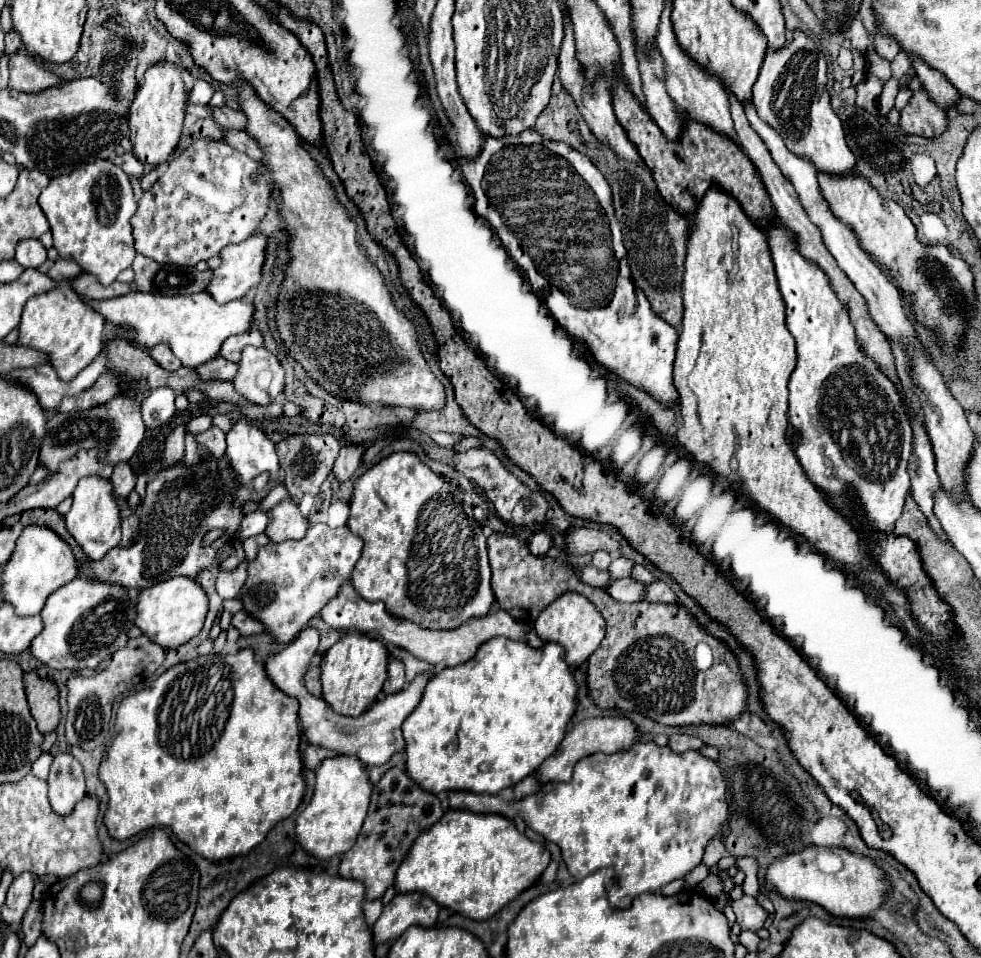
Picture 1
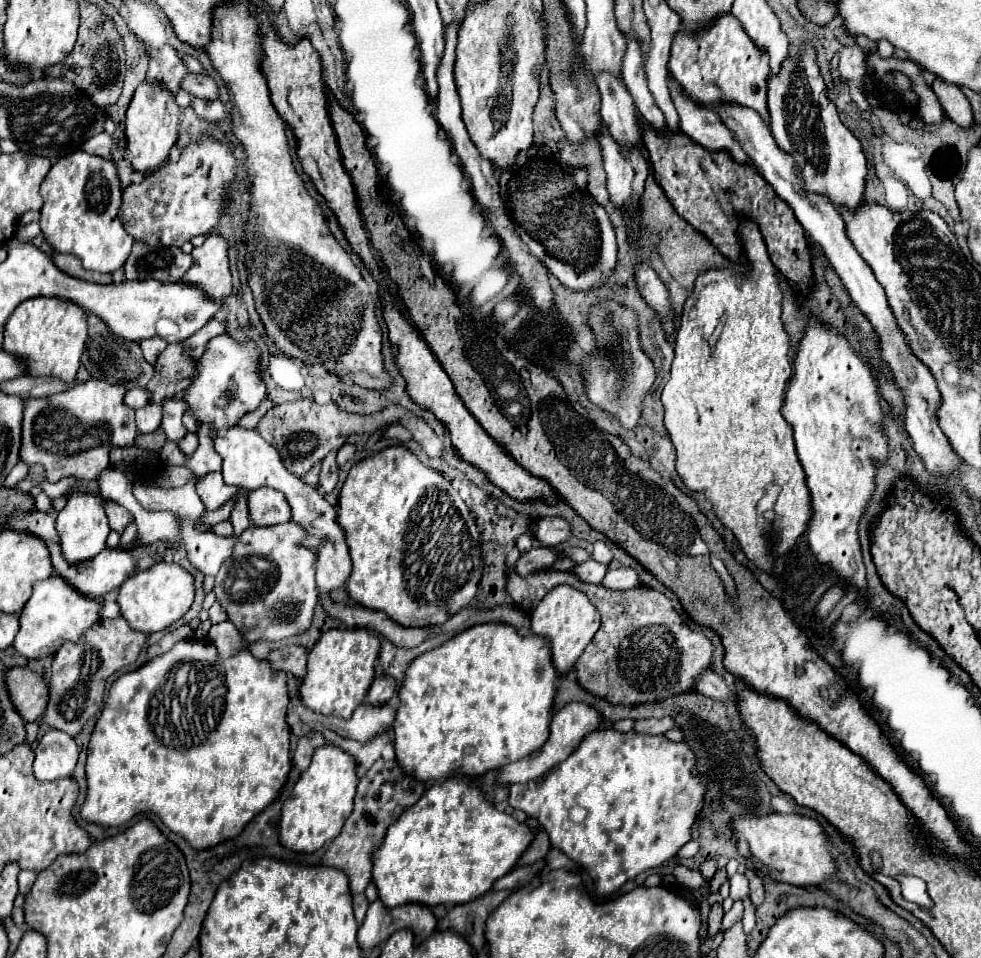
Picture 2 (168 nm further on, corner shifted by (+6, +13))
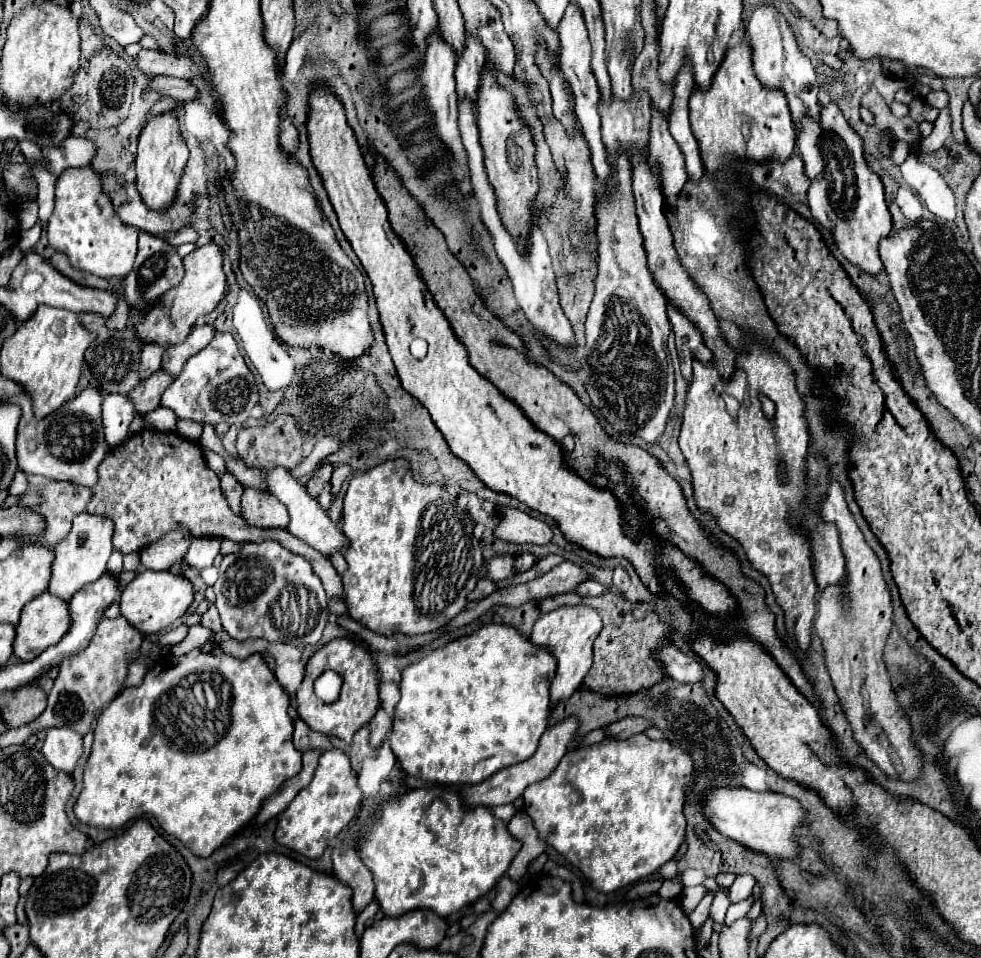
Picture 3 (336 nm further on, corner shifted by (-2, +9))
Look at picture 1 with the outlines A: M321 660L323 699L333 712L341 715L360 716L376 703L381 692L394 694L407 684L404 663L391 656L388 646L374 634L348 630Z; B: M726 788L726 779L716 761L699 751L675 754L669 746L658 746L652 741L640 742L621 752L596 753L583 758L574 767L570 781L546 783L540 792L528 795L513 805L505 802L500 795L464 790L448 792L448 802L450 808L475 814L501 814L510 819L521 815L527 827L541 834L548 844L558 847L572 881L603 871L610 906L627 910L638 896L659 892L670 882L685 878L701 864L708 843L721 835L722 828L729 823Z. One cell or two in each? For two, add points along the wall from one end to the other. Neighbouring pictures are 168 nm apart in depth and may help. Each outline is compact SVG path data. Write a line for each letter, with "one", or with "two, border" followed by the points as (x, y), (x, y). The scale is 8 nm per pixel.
A: two, border (390, 655), (386, 667), (387, 677), (382, 687), (383, 691)
B: one

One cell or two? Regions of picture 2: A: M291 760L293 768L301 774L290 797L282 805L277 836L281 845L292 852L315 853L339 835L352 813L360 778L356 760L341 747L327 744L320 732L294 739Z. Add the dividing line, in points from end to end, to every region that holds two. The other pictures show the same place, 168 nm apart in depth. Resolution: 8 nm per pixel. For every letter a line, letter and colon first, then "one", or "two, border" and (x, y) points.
A: two, border (327, 744), (322, 744), (312, 753), (309, 764), (301, 772)

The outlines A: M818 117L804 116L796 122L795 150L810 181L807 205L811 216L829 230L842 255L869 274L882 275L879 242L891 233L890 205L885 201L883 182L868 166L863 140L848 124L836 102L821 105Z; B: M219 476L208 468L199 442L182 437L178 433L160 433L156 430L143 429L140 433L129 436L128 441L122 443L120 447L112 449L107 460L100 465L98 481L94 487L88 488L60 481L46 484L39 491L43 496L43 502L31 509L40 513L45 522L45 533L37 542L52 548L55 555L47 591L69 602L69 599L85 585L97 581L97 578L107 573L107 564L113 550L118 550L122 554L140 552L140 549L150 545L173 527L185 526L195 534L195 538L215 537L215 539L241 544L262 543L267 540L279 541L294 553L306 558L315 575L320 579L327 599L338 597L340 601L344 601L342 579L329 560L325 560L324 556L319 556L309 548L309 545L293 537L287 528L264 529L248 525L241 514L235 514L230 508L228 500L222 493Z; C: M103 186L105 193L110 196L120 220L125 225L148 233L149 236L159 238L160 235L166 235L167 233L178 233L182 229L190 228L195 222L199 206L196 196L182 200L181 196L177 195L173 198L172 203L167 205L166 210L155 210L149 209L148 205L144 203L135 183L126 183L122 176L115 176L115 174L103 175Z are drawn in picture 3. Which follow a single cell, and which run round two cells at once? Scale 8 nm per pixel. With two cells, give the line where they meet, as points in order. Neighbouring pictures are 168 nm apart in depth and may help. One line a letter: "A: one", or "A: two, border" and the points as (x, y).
A: one
B: two, border (52, 548), (69, 531), (72, 520), (86, 511), (104, 514), (112, 521), (114, 549)
C: one

